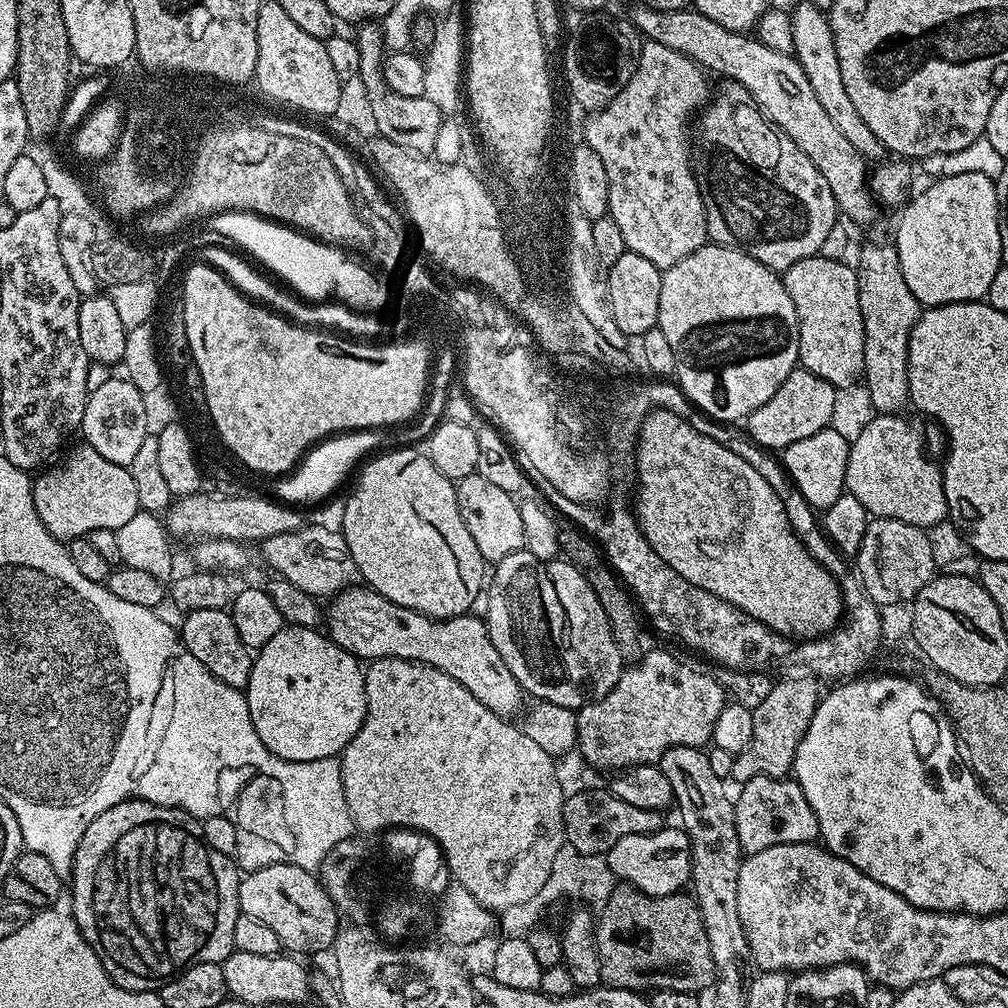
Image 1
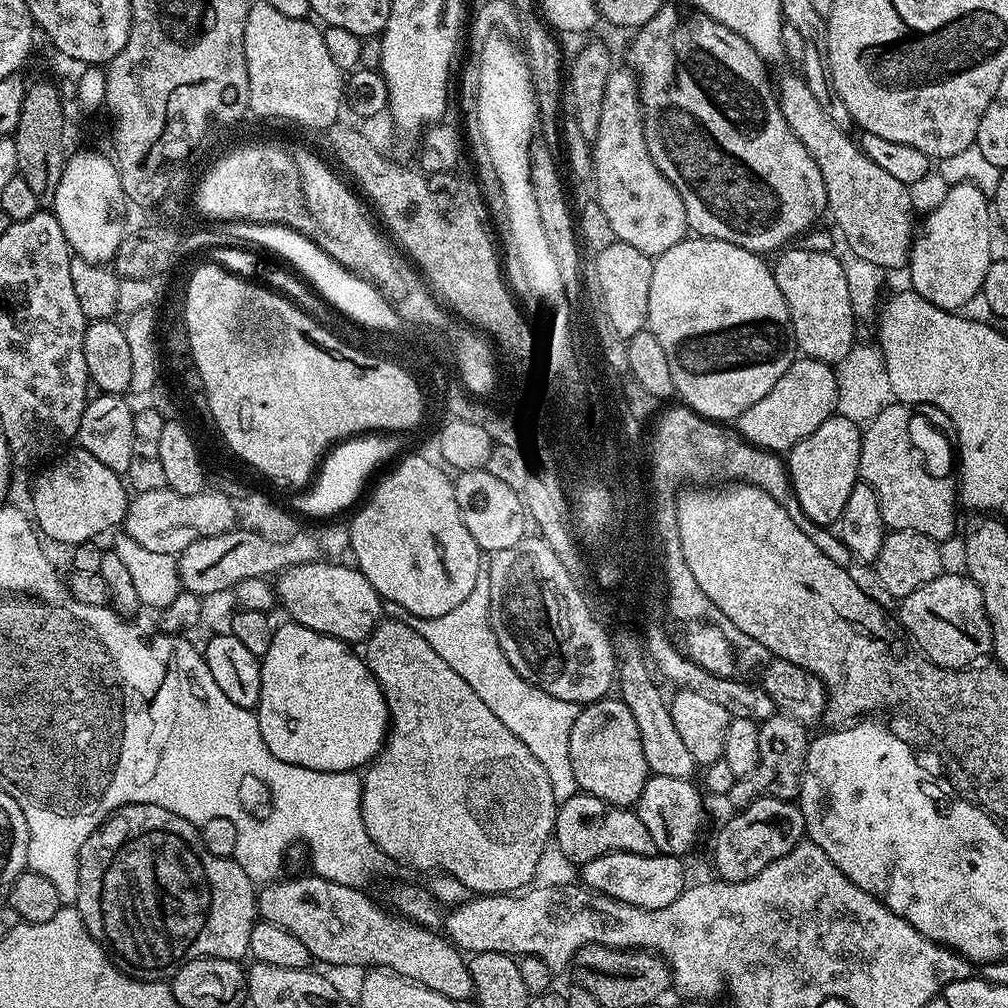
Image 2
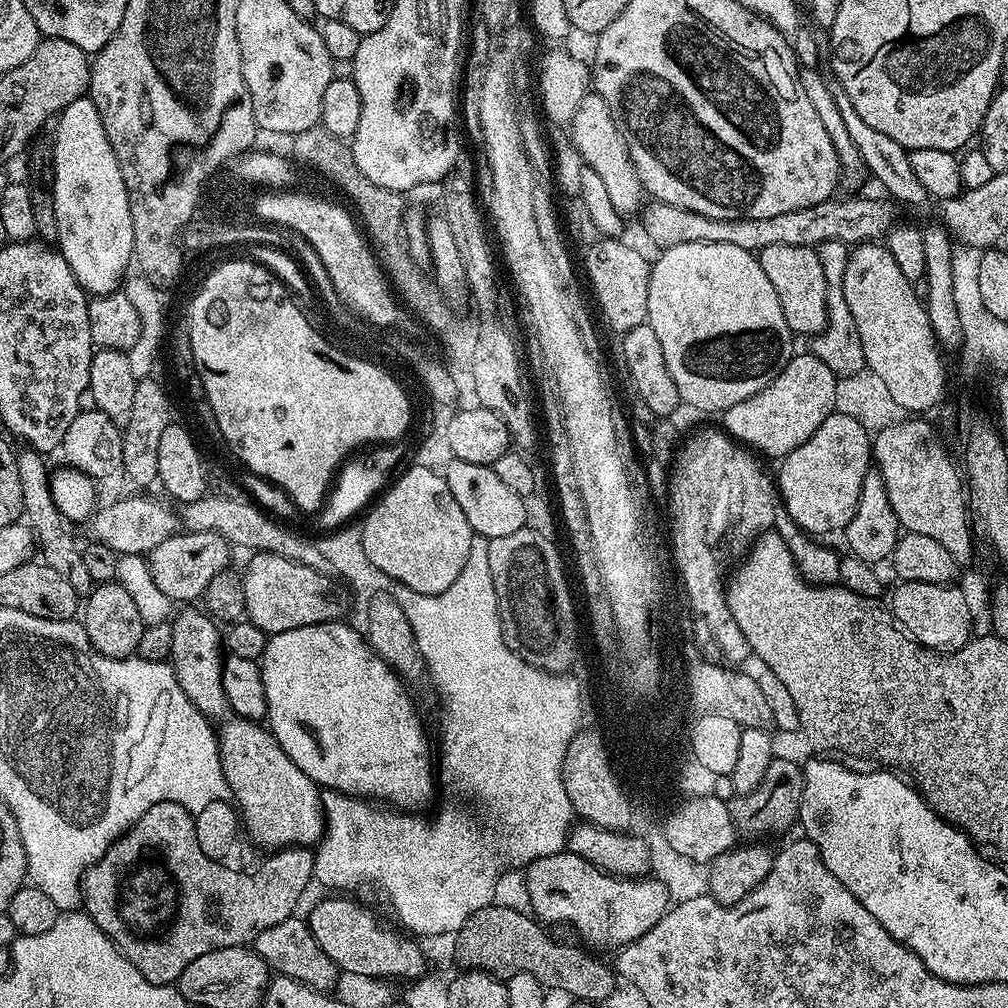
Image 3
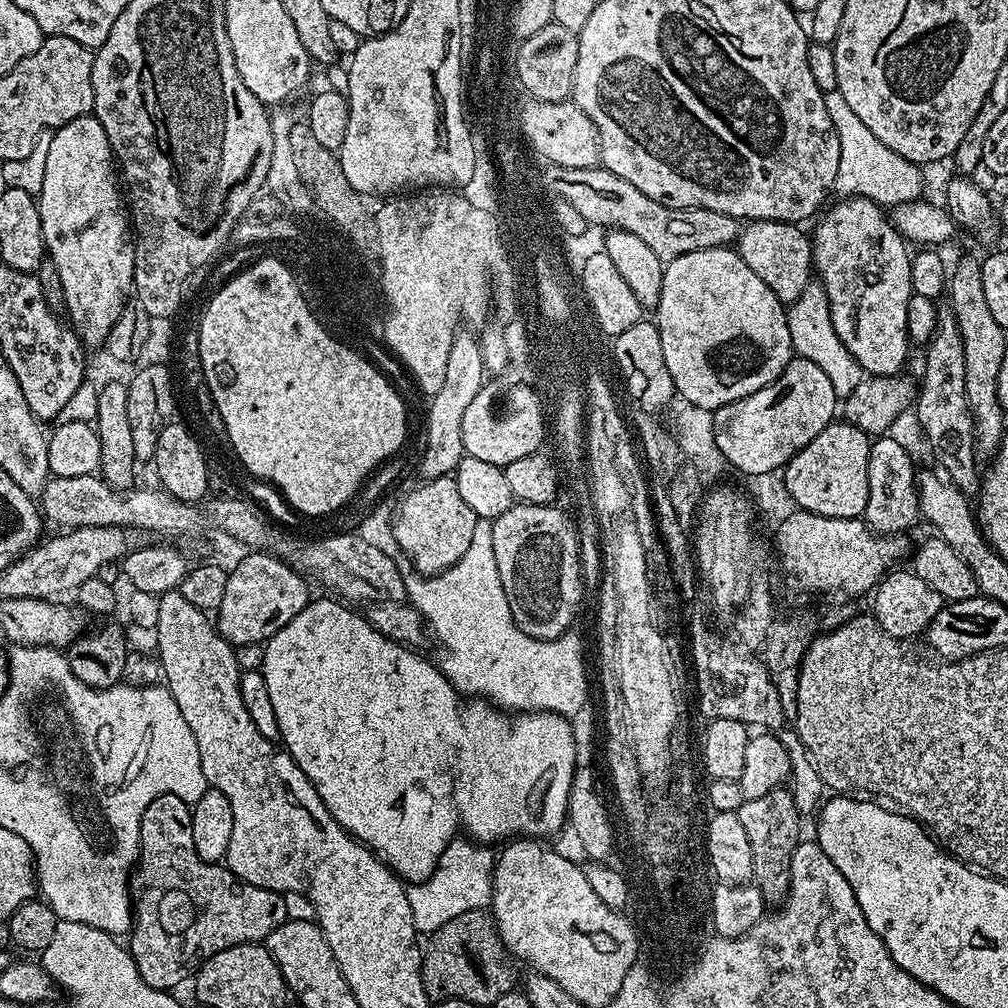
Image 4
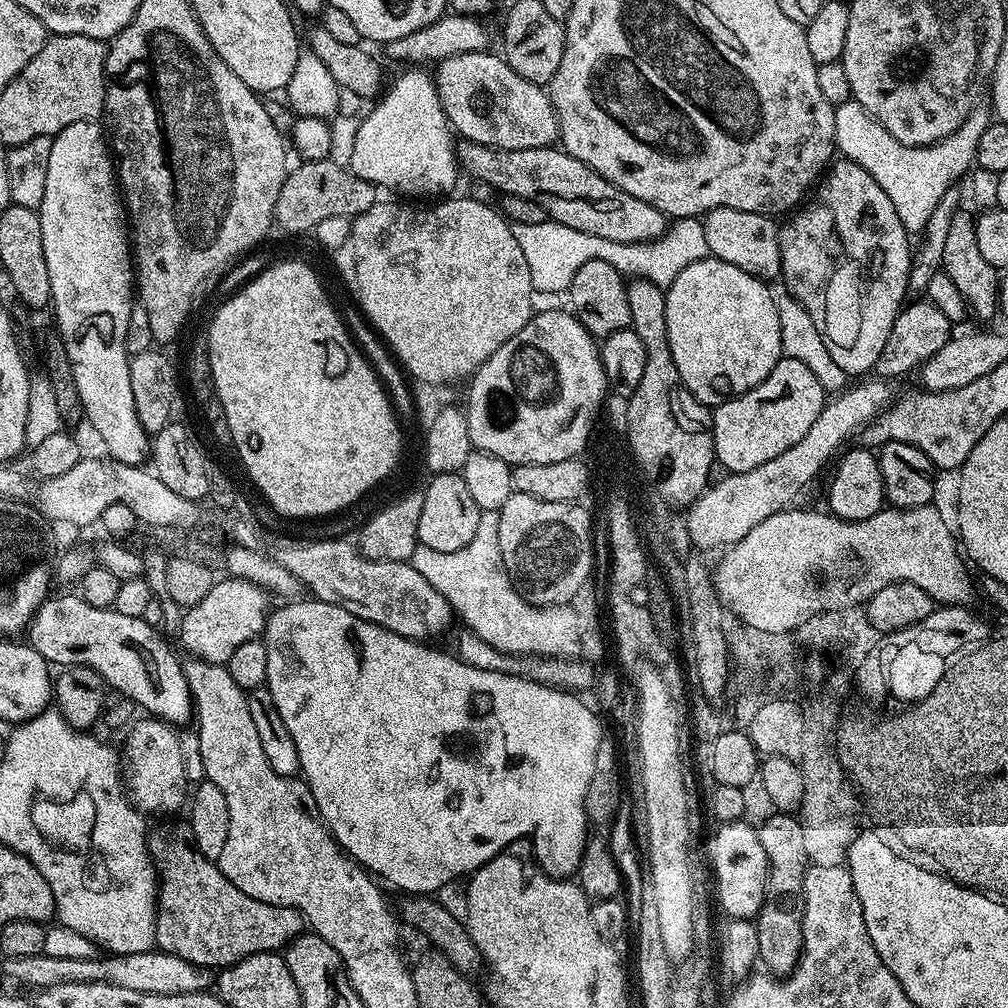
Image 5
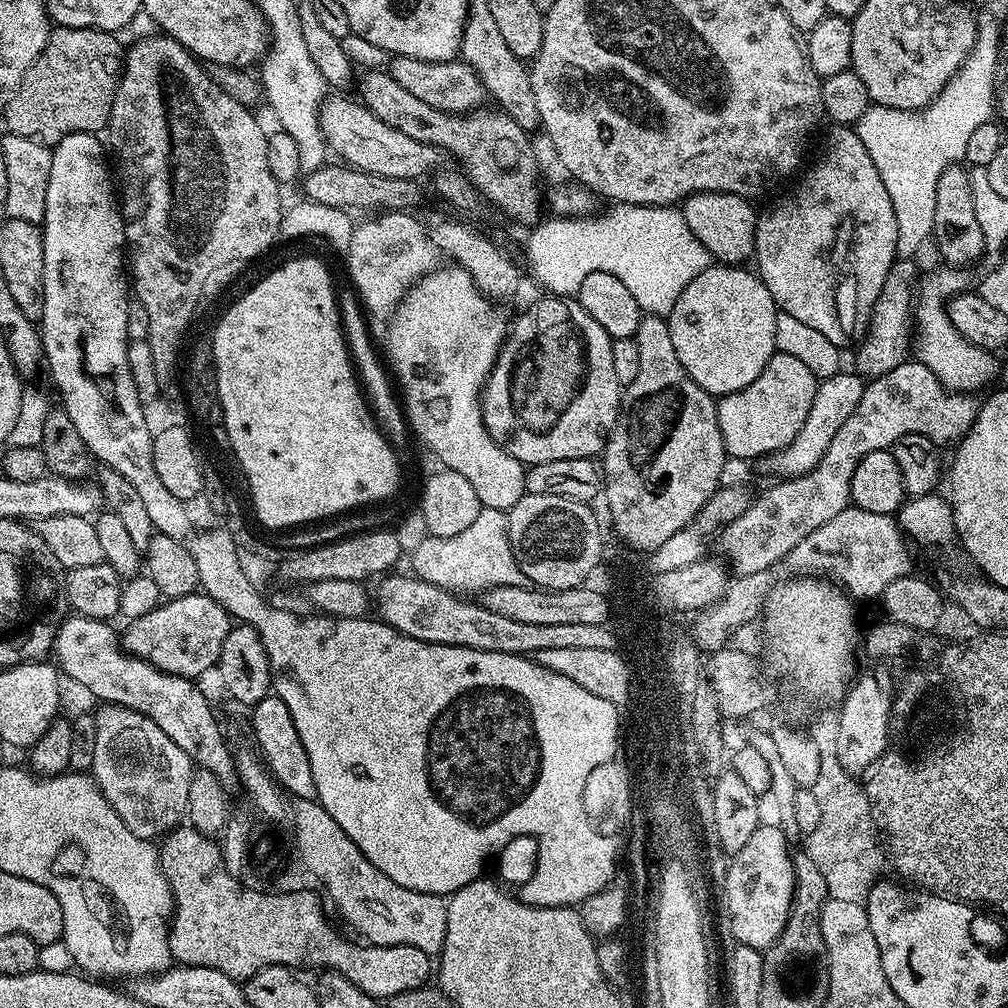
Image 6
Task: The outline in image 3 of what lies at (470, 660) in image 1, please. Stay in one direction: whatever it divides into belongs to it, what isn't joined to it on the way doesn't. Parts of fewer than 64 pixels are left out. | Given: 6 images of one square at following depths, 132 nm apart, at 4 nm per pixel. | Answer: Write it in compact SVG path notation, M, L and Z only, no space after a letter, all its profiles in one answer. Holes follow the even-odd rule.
M256 552L249 556L252 557L248 565L242 568L246 594L244 611L247 619L262 631L271 634L347 617L344 615L348 612L349 593L344 588L345 593L336 588L336 580L332 576L310 570L310 566L302 566L302 562L294 562L273 552Z

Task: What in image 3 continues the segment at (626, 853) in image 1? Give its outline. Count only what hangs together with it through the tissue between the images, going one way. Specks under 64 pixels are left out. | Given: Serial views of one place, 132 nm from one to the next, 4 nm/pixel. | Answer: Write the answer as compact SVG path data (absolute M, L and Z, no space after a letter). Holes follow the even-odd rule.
M567 850L533 860L527 865L526 877L531 915L549 925L573 924L585 940L583 943L593 944L588 945L593 949L619 950L642 938L670 907L667 888L662 882L653 878L626 880L612 876Z

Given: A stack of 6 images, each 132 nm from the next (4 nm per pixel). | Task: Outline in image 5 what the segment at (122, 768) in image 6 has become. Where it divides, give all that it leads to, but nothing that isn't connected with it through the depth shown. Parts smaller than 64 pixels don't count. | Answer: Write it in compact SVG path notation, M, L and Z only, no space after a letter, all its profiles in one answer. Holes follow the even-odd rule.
M159 718L137 719L127 729L122 756L126 761L126 791L141 813L172 812L185 803L190 792L188 769L184 762L182 740Z

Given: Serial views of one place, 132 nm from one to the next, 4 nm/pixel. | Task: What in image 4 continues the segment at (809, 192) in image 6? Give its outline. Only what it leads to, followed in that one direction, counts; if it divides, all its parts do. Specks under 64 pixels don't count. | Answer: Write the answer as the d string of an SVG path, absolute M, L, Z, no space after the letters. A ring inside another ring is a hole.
M853 196L839 201L828 213L819 217L820 225L810 236L812 262L819 283L824 285L830 306L830 322L838 330L838 338L850 350L869 377L895 376L908 360L910 341L907 332L907 302L913 294L910 282L912 256L907 252L906 241L900 235L885 209L864 196Z

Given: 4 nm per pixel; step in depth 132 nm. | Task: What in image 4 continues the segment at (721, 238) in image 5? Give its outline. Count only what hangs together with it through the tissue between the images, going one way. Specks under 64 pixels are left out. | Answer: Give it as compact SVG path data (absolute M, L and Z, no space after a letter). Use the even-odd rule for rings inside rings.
M750 220L741 227L740 235L734 243L735 251L739 252L742 262L746 262L746 266L750 266L750 270L754 270L754 274L758 274L758 278L762 278L762 282L766 282L770 290L774 290L774 294L785 306L792 304L798 298L798 294L806 290L814 276L810 236L800 228L803 227L783 220Z

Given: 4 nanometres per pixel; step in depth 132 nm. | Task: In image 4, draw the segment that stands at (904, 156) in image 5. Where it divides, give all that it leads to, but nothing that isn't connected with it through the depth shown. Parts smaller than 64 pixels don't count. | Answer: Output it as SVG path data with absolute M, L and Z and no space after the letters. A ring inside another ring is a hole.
M826 92L824 101L826 114L830 114L830 122L838 134L840 153L835 191L841 192L841 197L864 196L881 206L895 206L921 199L925 195L921 165L911 164L902 158L902 154L894 154L894 150L882 146L882 142L878 142L878 138L874 138L870 129L860 121L858 114L850 110L850 105L840 92Z

